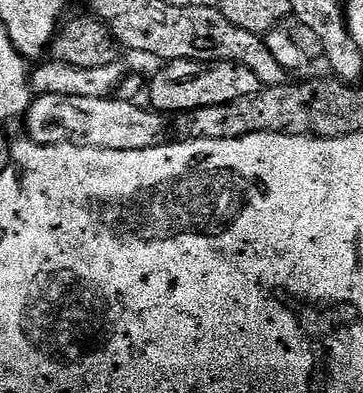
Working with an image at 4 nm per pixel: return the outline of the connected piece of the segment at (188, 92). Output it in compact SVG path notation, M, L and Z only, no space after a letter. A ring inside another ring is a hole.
M171 60L163 63L159 68L162 69L151 80L148 80L148 92L150 88L150 101L148 101L148 104L153 111L163 114L171 114L170 112L185 114L204 106L220 106L228 102L236 102L236 98L244 98L248 94L256 94L260 87L258 76L254 72L243 64L235 64L228 61L202 63L200 61Z

